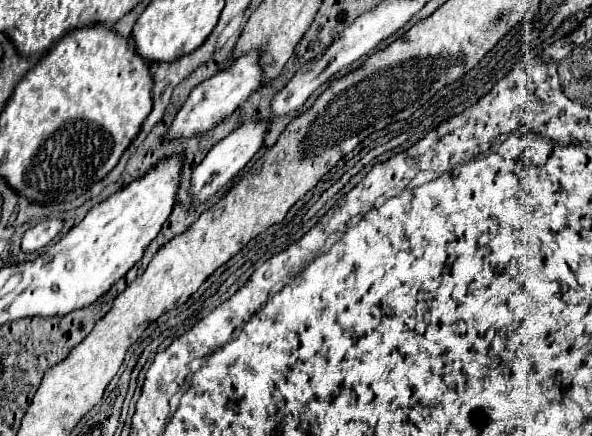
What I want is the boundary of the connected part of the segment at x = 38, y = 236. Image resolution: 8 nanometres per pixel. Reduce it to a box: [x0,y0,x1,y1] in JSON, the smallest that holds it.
[21,220,63,252]

